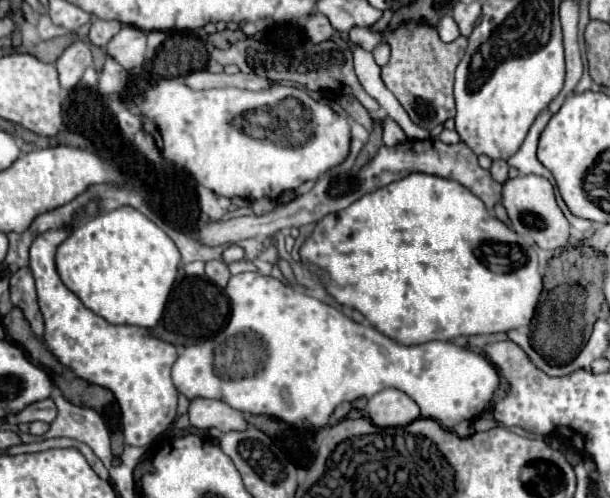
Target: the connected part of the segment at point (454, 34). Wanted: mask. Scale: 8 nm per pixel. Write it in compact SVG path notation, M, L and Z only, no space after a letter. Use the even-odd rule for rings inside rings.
M443 17L437 25L437 31L439 31L439 37L445 41L445 43L451 43L459 37L459 27L455 23L453 17Z

